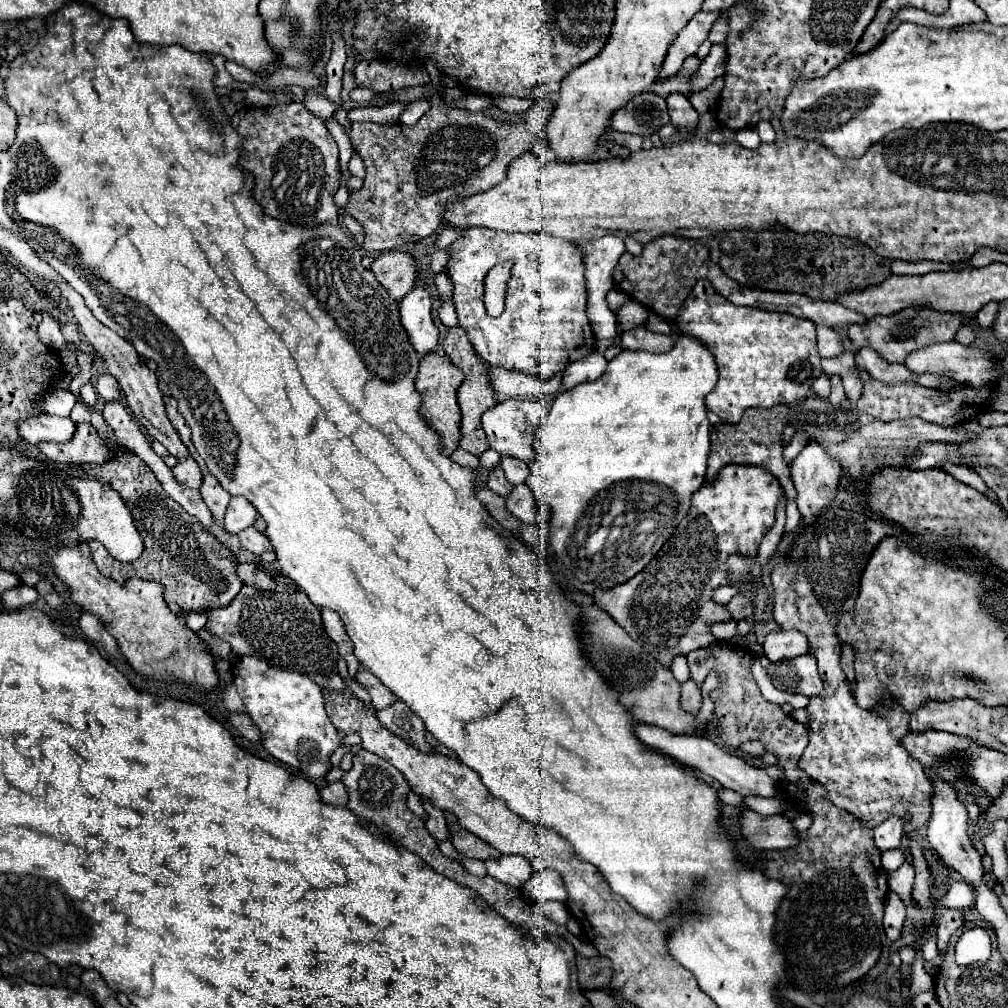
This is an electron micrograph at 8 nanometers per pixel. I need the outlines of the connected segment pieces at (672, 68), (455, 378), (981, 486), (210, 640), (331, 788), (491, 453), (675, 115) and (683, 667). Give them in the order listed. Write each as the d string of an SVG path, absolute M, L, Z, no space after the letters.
M700 10L700 12L686 24L686 28L678 34L678 38L674 40L674 44L670 46L670 50L668 50L668 54L666 54L666 60L664 60L664 64L662 64L662 72L660 72L660 78L658 78L658 80L672 78L672 76L680 70L684 58L696 54L696 48L708 38L712 24L720 14L722 14L722 12L710 14L710 12L702 12L702 10Z
M430 352L420 360L420 370L416 376L416 390L422 394L420 414L428 422L428 426L442 438L440 452L444 456L450 456L460 442L460 406L456 400L456 392L462 380L464 380L462 372L446 356L438 356L436 352Z
M944 462L944 466L940 466L944 472L948 472L950 476L954 476L958 482L962 482L962 484L966 484L966 486L972 486L972 488L976 488L978 492L986 492L988 488L986 488L986 484L984 484L984 480L972 470L972 468L968 468L968 466L964 466L964 464L952 464L952 462Z
M200 628L200 630L198 630L198 636L208 644L210 652L212 652L216 658L228 660L228 654L230 654L230 644L228 644L228 642L224 642L224 640L221 640L218 636L214 636L208 628Z
M332 782L332 784L326 784L320 792L320 798L324 804L330 804L330 806L346 806L348 802L348 794L346 794L346 788L342 782Z
M486 450L482 456L480 456L480 462L482 462L482 468L486 468L486 470L492 470L498 462L500 462L500 454L496 452L496 450Z
M670 94L666 98L668 104L668 114L672 124L678 128L682 136L690 136L698 128L698 112L692 108L690 100L684 94Z
M678 656L674 662L672 662L672 674L674 674L674 678L680 682L680 684L684 684L688 678L690 678L690 672L688 672L688 664L686 664L686 656Z

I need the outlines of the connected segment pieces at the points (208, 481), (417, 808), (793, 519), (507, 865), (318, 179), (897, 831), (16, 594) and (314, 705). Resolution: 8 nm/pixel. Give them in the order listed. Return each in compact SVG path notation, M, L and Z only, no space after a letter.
M212 474L204 476L204 482L200 486L200 494L202 494L204 502L208 504L208 508L212 510L214 518L222 520L224 512L226 512L226 506L228 506L228 502L230 502L232 496L220 486L220 482Z
M410 792L410 794L408 794L408 808L410 808L414 814L418 814L418 818L420 818L420 820L426 820L426 810L424 810L424 806L422 806L420 798L416 798L416 794L414 794L414 792Z
M790 500L788 502L788 508L786 508L786 528L784 528L784 536L786 534L794 534L796 528L798 528L798 524L800 524L800 512L796 508L796 502Z
M500 856L484 862L492 878L508 886L522 886L532 876L532 866L522 856Z
M292 102L280 108L242 108L232 116L232 128L244 136L240 168L254 176L256 184L252 194L254 200L260 202L264 214L294 226L320 226L324 222L338 224L338 208L334 204L334 194L340 188L338 146L326 130L322 118L308 112L304 104Z
M890 816L888 820L884 820L882 824L878 824L874 830L874 842L876 846L884 852L884 850L892 850L892 848L900 848L902 846L902 820L898 816Z
M20 584L18 588L12 588L12 590L4 592L4 608L8 608L8 610L16 610L16 608L34 604L36 600L38 600L36 588L26 586L26 584Z
M244 656L234 666L234 686L244 700L250 718L262 732L264 748L276 760L298 768L310 778L322 778L332 768L330 756L336 748L360 742L356 736L346 736L340 740L338 730L332 726L324 710L320 686L304 674L272 668L264 660Z

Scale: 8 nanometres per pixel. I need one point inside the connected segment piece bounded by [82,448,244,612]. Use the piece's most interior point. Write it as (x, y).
(198, 573)

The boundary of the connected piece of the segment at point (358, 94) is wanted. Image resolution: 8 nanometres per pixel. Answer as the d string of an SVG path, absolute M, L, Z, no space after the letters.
M358 88L358 90L352 90L348 96L350 96L350 100L354 100L354 102L372 102L372 100L376 98L376 92L374 92L374 90Z

